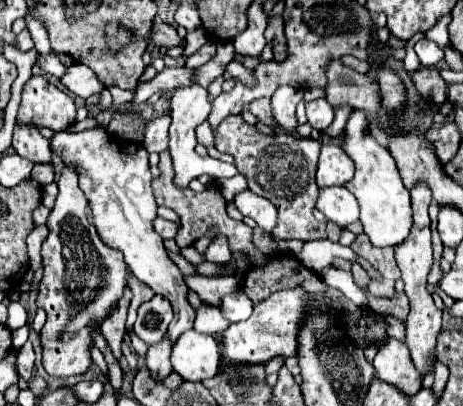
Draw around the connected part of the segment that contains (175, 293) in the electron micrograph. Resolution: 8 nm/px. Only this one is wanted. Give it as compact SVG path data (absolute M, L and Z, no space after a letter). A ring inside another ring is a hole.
M103 127L69 133L55 133L51 139L51 151L67 165L77 171L79 189L89 203L91 221L105 245L123 253L125 263L133 275L149 285L155 293L167 297L173 305L175 317L169 325L167 337L171 343L179 339L181 333L193 329L195 309L187 301L187 285L179 267L167 257L163 239L155 233L153 221L157 217L157 203L153 195L153 175L149 167L149 155L143 145L137 147L131 141L121 141L111 137Z

